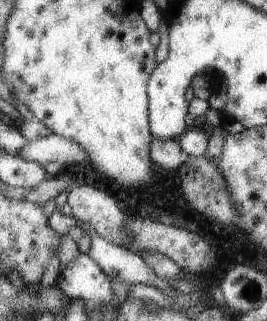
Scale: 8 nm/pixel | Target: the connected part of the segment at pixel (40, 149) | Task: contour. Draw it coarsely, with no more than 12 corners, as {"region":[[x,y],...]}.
{"region":[[53,133],[30,142],[18,156],[43,166],[87,161],[75,142]]}

